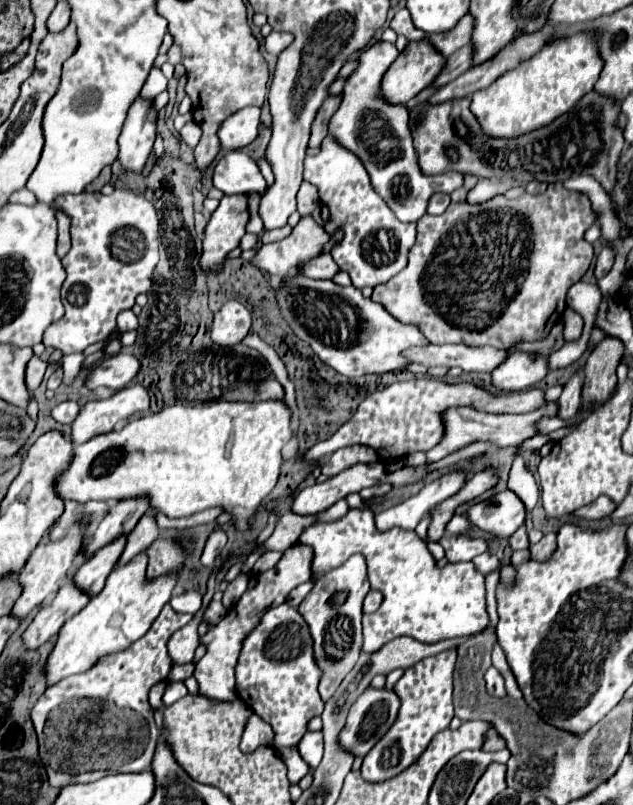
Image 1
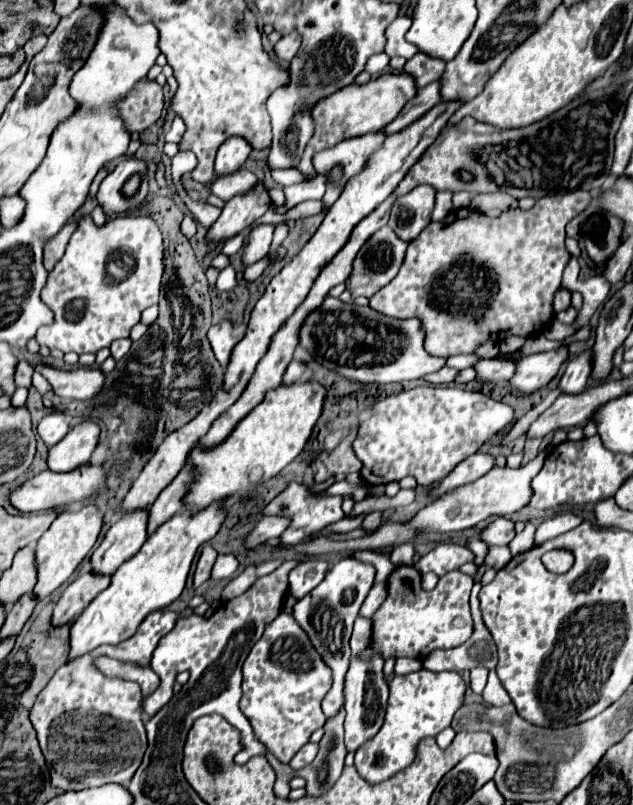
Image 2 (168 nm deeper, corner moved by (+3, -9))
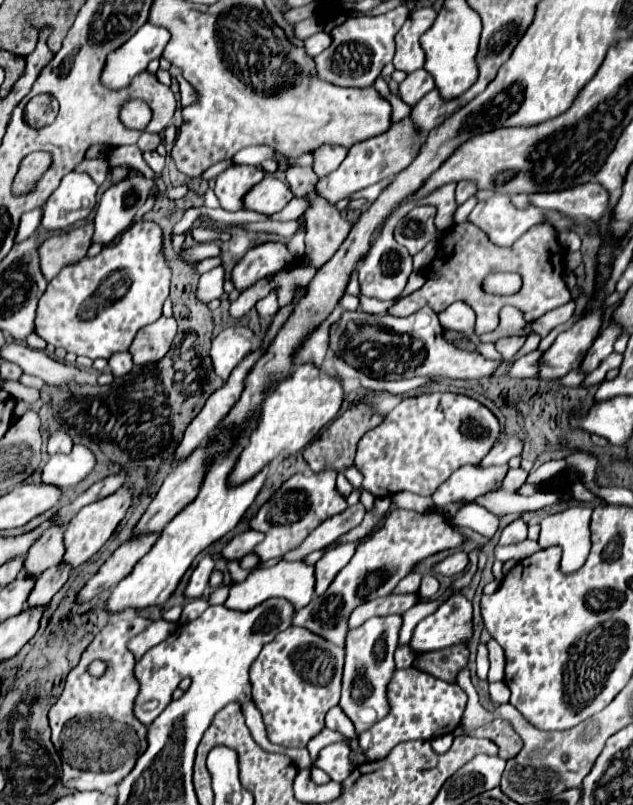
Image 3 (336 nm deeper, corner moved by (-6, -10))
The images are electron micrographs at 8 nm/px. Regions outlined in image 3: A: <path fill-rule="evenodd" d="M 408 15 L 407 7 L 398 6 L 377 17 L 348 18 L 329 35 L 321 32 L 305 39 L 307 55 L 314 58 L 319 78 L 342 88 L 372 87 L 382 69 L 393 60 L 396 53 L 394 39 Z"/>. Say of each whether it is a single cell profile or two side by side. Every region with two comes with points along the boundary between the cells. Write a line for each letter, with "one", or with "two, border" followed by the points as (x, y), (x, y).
A: two, border (330, 33), (332, 39), (330, 45), (313, 57)

